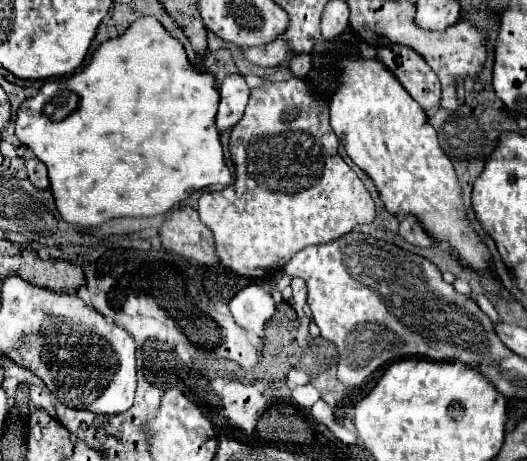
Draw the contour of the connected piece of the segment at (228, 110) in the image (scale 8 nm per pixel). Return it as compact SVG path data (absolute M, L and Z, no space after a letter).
M230 75L222 85L220 85L220 105L216 113L216 127L218 131L230 129L240 117L244 115L244 107L248 103L250 89L244 81L242 75Z

